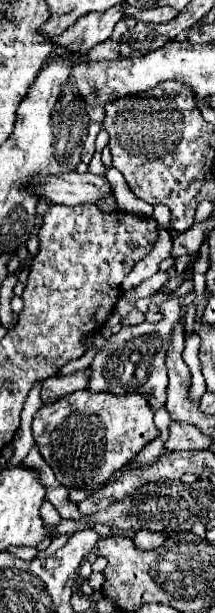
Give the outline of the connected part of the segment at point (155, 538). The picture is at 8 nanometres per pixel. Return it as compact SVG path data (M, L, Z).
M139 530L137 534L135 534L135 538L133 538L133 542L137 544L137 548L141 548L141 550L151 550L151 548L157 548L157 546L161 546L163 542L165 542L165 538L167 538L167 534L165 532L153 532L153 530Z

